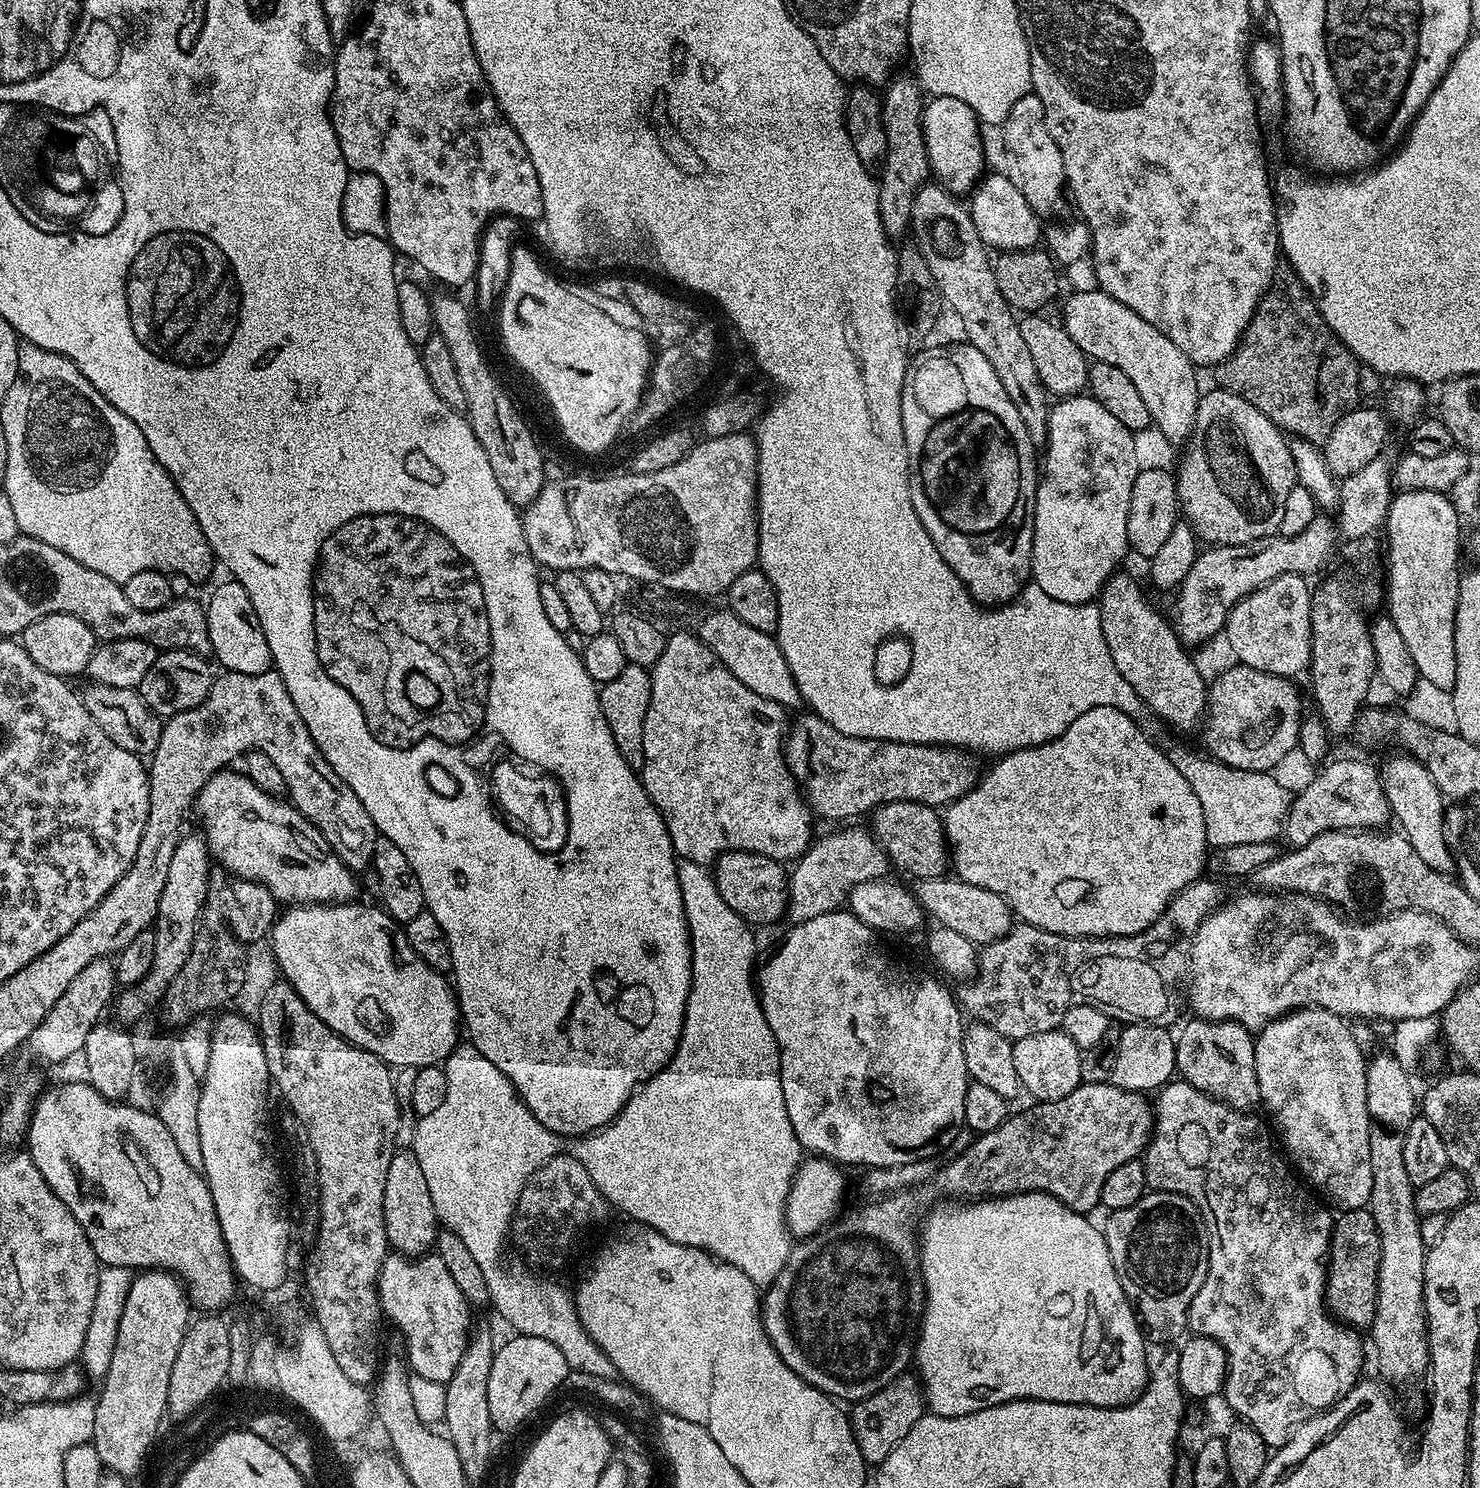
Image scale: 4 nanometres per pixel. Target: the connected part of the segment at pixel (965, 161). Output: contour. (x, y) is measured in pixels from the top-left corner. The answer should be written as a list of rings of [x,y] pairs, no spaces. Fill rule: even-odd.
[[[933,96],[925,103],[922,130],[926,142],[928,167],[935,183],[960,198],[971,193],[981,179],[984,168],[984,144],[980,141],[981,121],[976,119],[974,110],[958,98]]]

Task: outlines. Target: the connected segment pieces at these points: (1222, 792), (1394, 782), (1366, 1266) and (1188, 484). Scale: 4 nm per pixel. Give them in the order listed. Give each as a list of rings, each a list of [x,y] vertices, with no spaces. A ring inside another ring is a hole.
[[[1150,718],[1150,728],[1144,733],[1157,748],[1167,754],[1170,762],[1174,762],[1174,767],[1181,772],[1182,778],[1190,782],[1190,790],[1194,790],[1202,806],[1202,816],[1206,818],[1206,836],[1213,849],[1238,846],[1241,842],[1275,841],[1283,833],[1290,793],[1278,784],[1272,774],[1244,772],[1240,768],[1231,768],[1229,764],[1213,760],[1199,751],[1187,752],[1163,730],[1166,731],[1157,719]]]
[[[1407,754],[1396,755],[1400,756],[1392,756],[1385,764],[1379,765],[1380,783],[1388,794],[1391,815],[1400,823],[1399,831],[1410,842],[1410,846],[1414,846],[1414,854],[1418,854],[1426,866],[1445,874],[1451,873],[1454,861],[1444,833],[1446,797],[1440,793],[1434,778],[1430,778],[1430,770],[1426,770],[1422,762]]]
[[[1367,1207],[1350,1208],[1339,1213],[1332,1226],[1332,1243],[1326,1257],[1326,1307],[1339,1323],[1353,1329],[1371,1329],[1376,1314],[1380,1235],[1378,1222]]]
[[[1223,390],[1206,393],[1196,407],[1196,423],[1187,445],[1188,453],[1180,464],[1176,480],[1178,508],[1183,519],[1191,524],[1197,537],[1212,546],[1248,544],[1264,536],[1279,533],[1282,510],[1290,490],[1297,483],[1292,463],[1292,450],[1285,433],[1262,410],[1250,406],[1246,398]]]

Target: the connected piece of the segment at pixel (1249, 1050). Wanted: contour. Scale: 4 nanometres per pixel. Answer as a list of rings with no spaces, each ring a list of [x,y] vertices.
[[[1189,1019],[1189,1024],[1181,1030],[1180,1036],[1175,1037],[1176,1042],[1176,1071],[1190,1086],[1202,1090],[1207,1096],[1213,1096],[1237,1108],[1240,1112],[1255,1109],[1255,1104],[1261,1103],[1258,1074],[1256,1073],[1256,1042],[1253,1033],[1243,1024],[1233,1020],[1201,1020]]]

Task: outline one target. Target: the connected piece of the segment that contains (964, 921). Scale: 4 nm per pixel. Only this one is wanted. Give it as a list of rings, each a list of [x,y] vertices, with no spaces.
[[[952,874],[943,876],[931,876],[925,880],[917,880],[911,885],[910,891],[920,903],[925,913],[929,917],[936,919],[935,923],[942,928],[949,928],[962,934],[965,938],[970,938],[973,944],[983,946],[992,944],[1000,940],[1014,926],[1014,913],[1008,901],[1003,895],[998,895],[994,891],[988,891],[985,887],[974,886],[970,882],[957,878]]]

